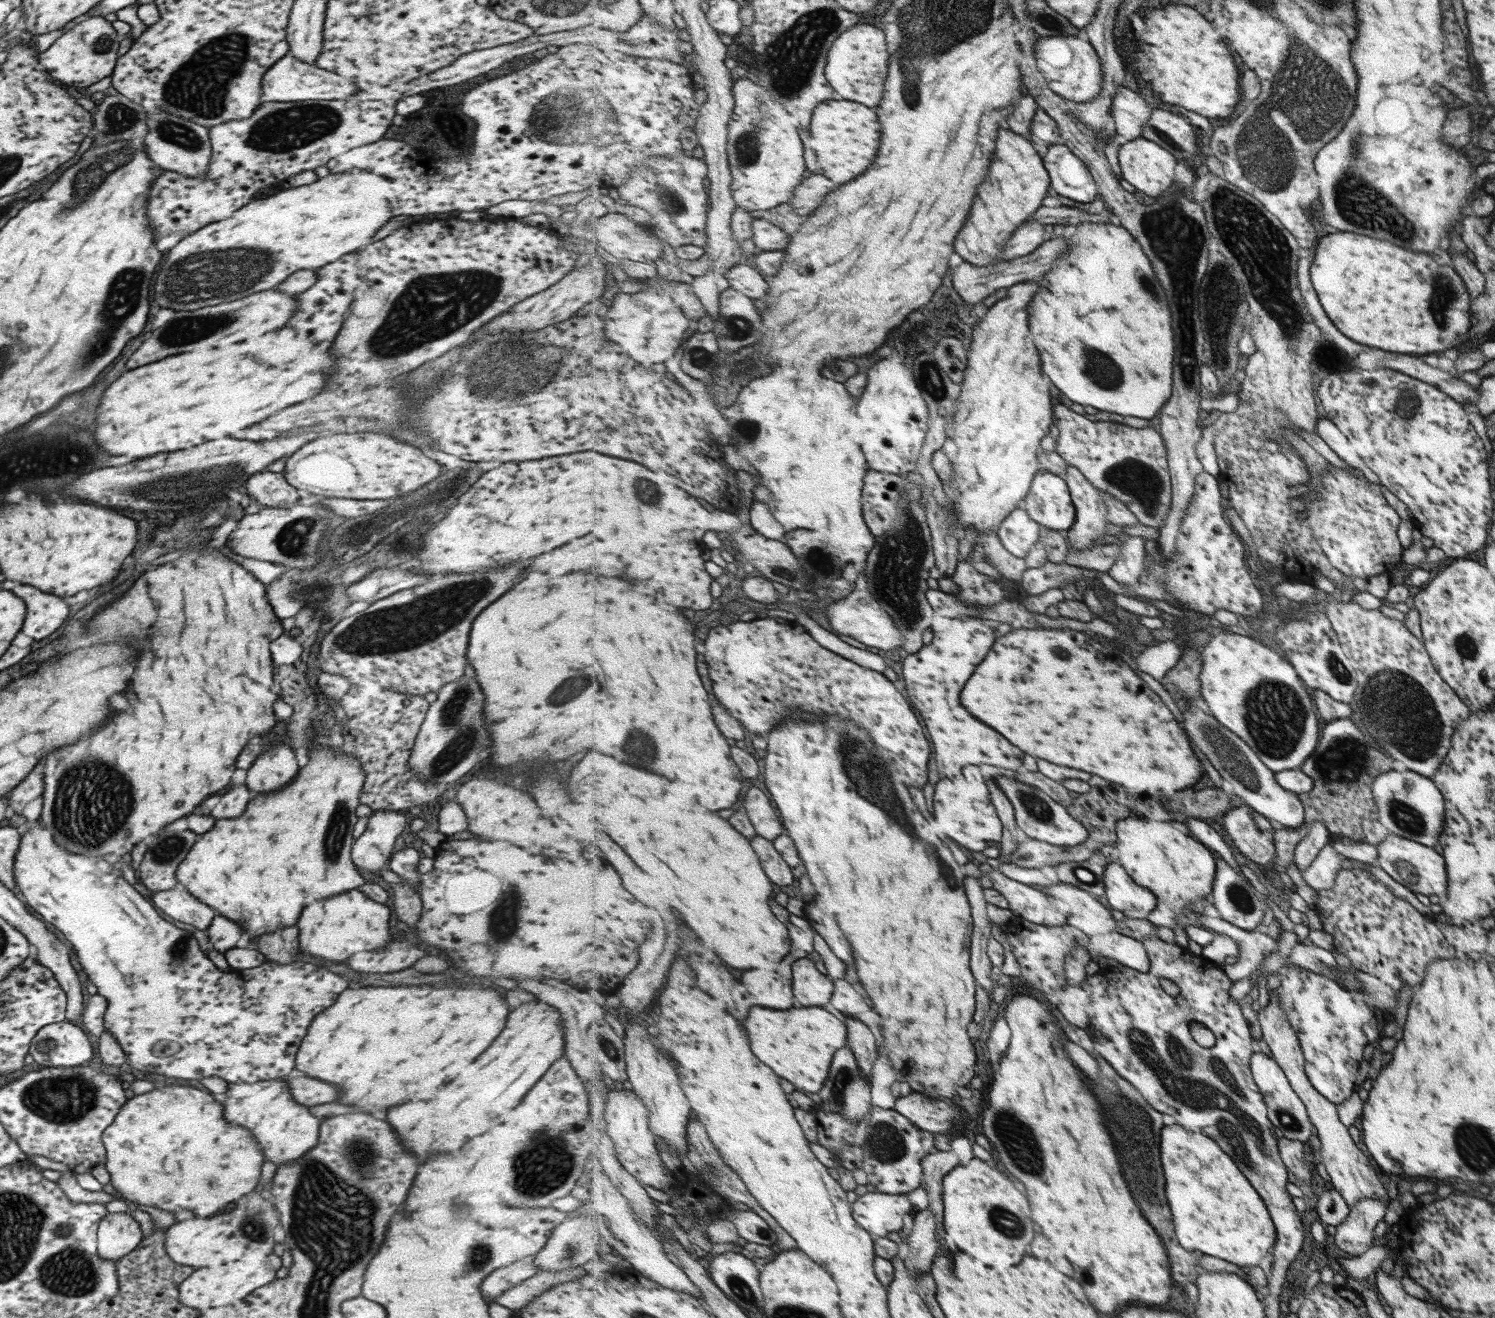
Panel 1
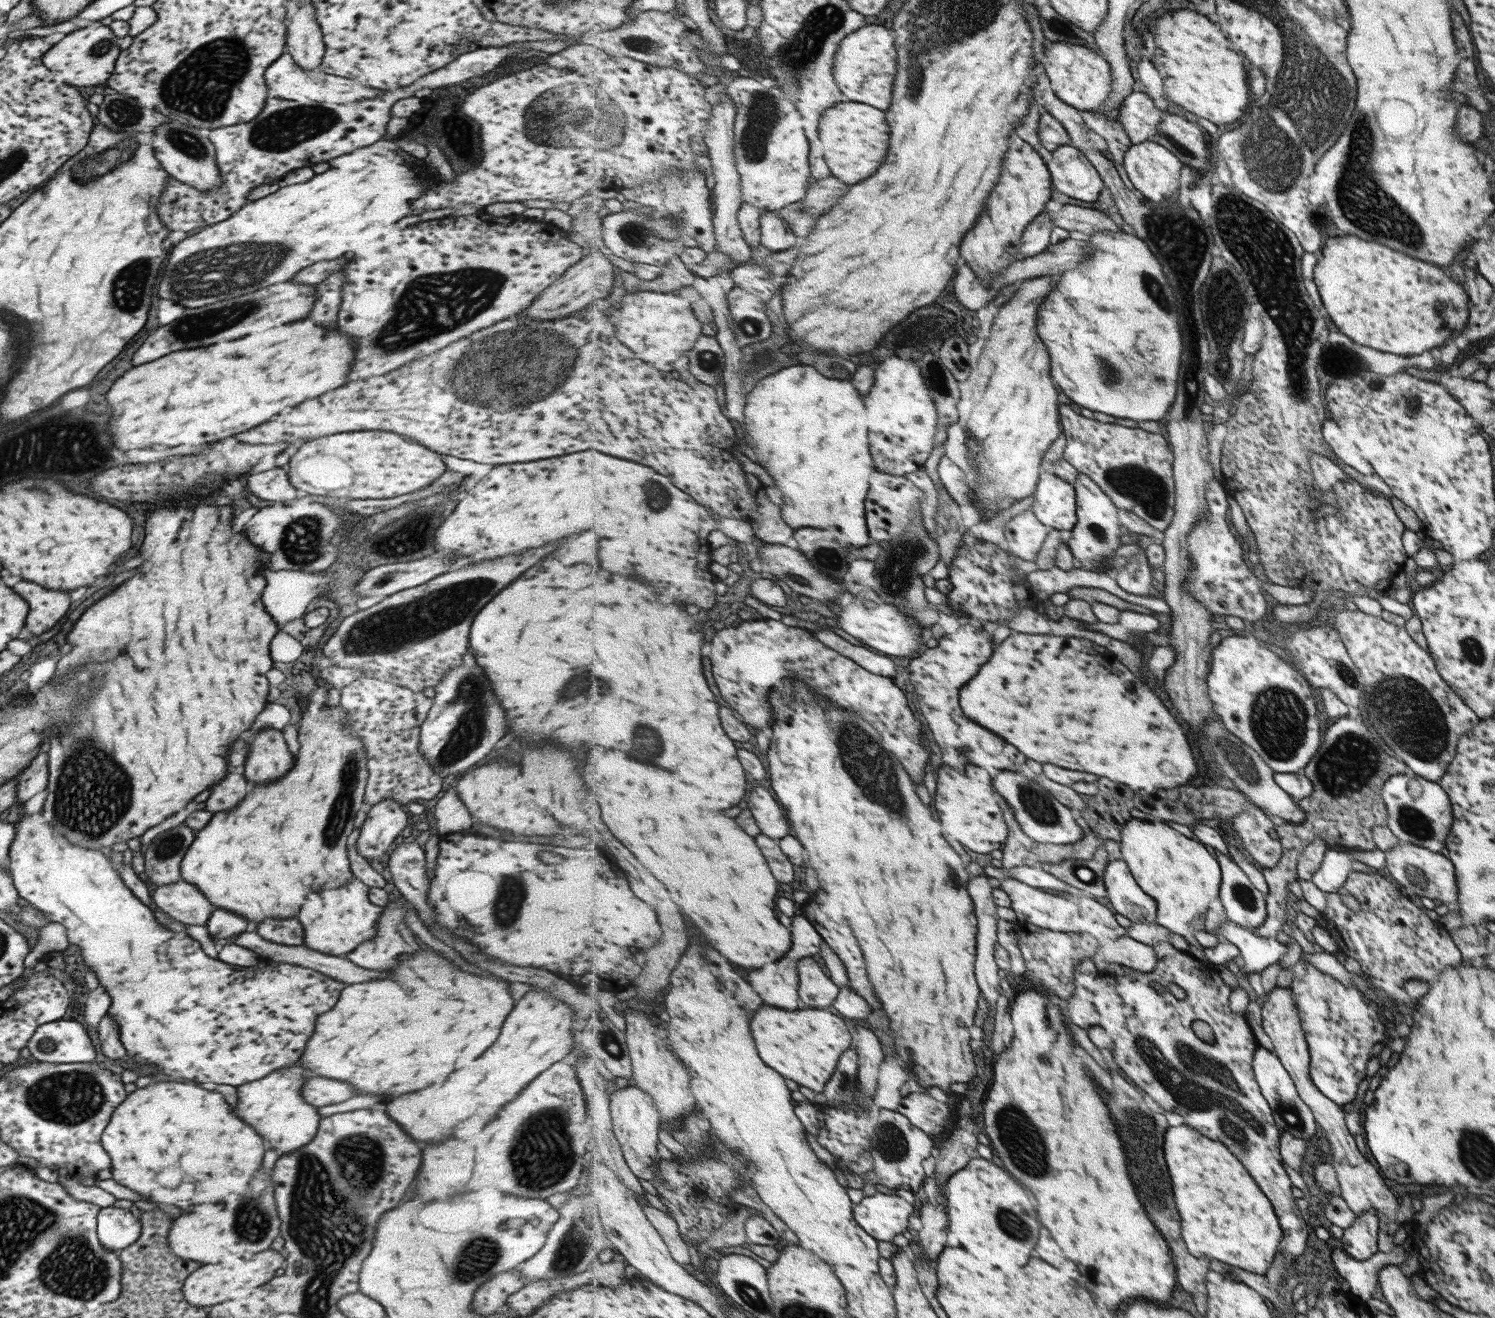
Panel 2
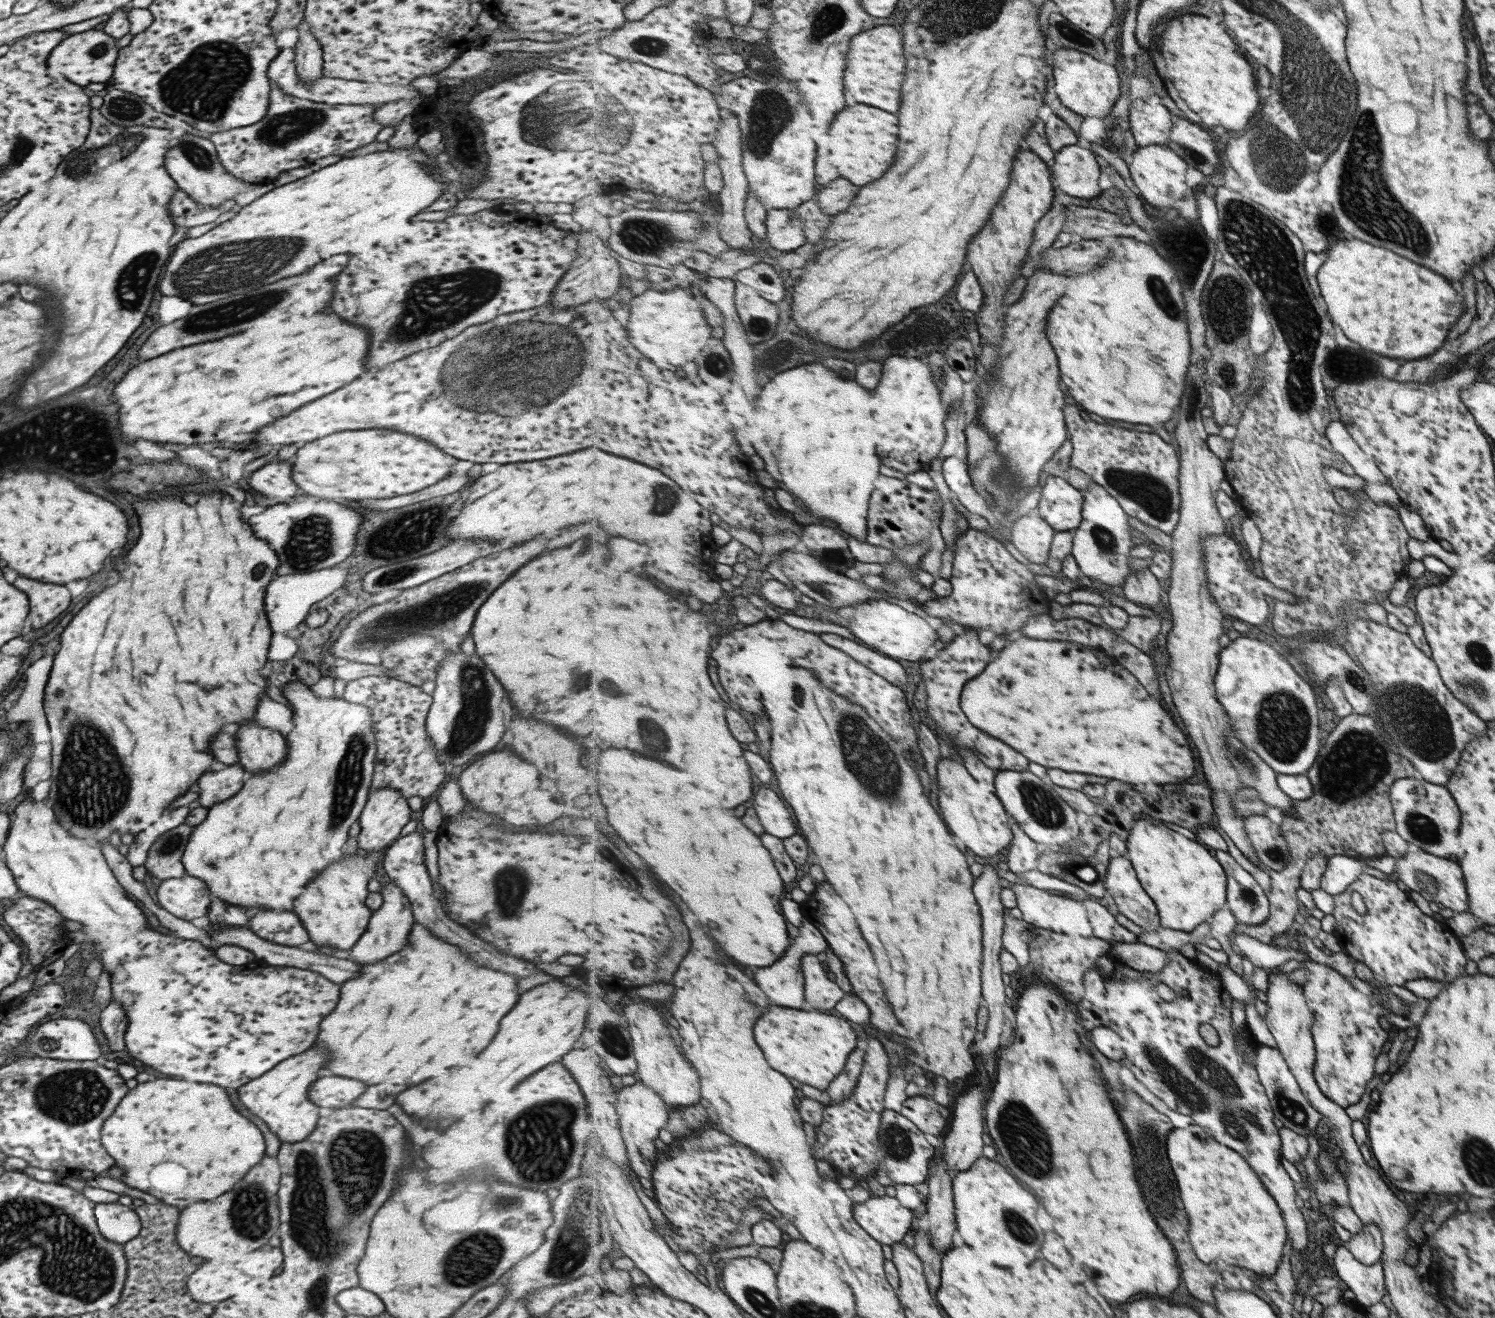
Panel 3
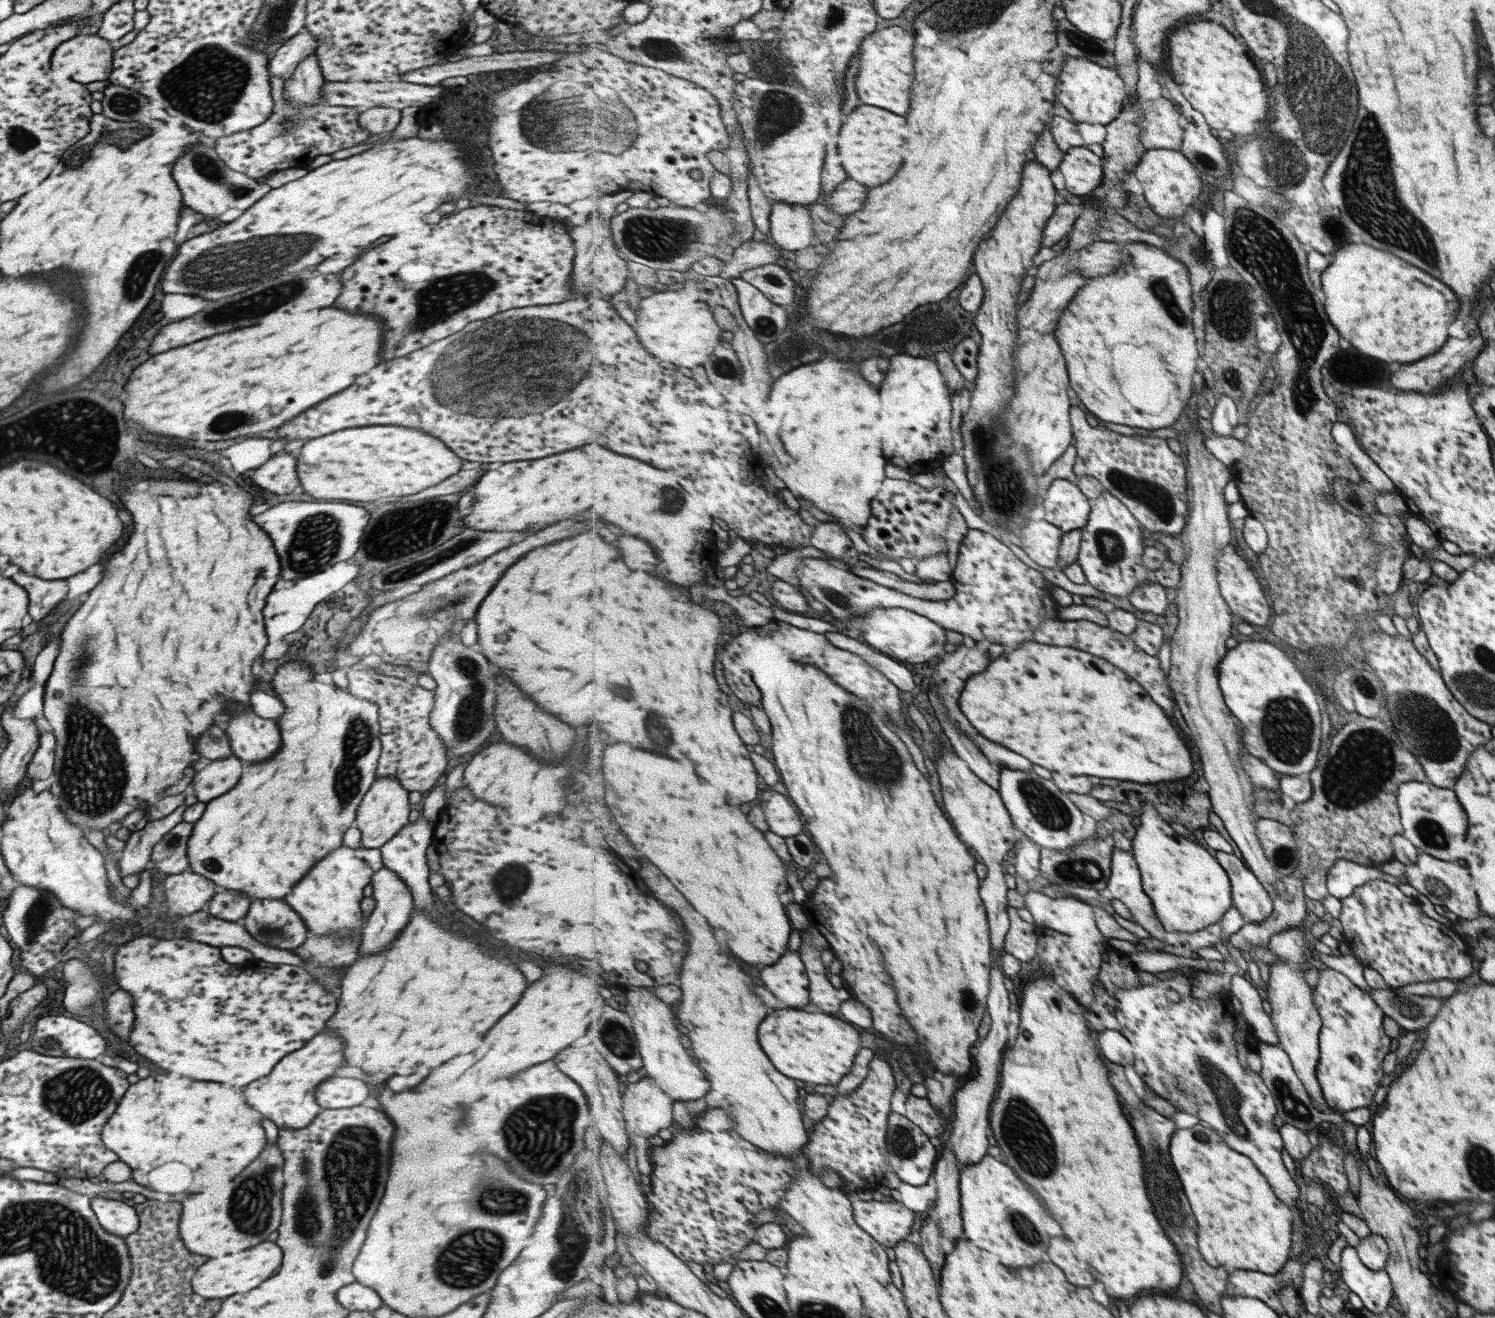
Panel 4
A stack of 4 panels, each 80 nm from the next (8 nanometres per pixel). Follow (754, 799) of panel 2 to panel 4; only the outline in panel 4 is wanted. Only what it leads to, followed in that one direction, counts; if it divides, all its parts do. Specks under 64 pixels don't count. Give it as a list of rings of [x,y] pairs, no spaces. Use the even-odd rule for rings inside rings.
[[[779,792],[761,794],[761,806],[767,814],[769,826],[773,832],[786,839],[803,833],[805,826],[799,816],[798,806],[787,796]]]

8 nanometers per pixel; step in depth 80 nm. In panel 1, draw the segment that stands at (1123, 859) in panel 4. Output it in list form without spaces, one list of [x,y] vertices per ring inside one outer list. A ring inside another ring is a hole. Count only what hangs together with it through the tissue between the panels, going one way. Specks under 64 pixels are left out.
[[[1116,859],[1107,866],[1104,883],[1110,906],[1128,918],[1145,920],[1157,908],[1155,893],[1141,886]]]

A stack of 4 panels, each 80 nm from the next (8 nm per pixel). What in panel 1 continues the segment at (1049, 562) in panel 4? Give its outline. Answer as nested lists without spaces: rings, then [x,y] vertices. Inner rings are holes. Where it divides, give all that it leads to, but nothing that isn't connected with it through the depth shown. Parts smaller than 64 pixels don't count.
[[[1022,506],[1015,509],[1001,523],[998,535],[1003,546],[1019,558],[1025,559],[1040,542],[1042,524],[1031,518]]]

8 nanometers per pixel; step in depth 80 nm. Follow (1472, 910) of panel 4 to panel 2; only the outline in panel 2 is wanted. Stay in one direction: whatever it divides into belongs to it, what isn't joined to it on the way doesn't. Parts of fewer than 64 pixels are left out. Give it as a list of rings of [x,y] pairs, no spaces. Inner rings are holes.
[[[1408,842],[1398,843],[1385,852],[1384,872],[1410,894],[1425,896],[1431,900],[1440,900],[1445,905],[1455,906],[1458,900],[1457,874],[1453,870],[1453,863],[1446,858],[1445,853],[1427,850],[1425,847],[1415,846]]]

